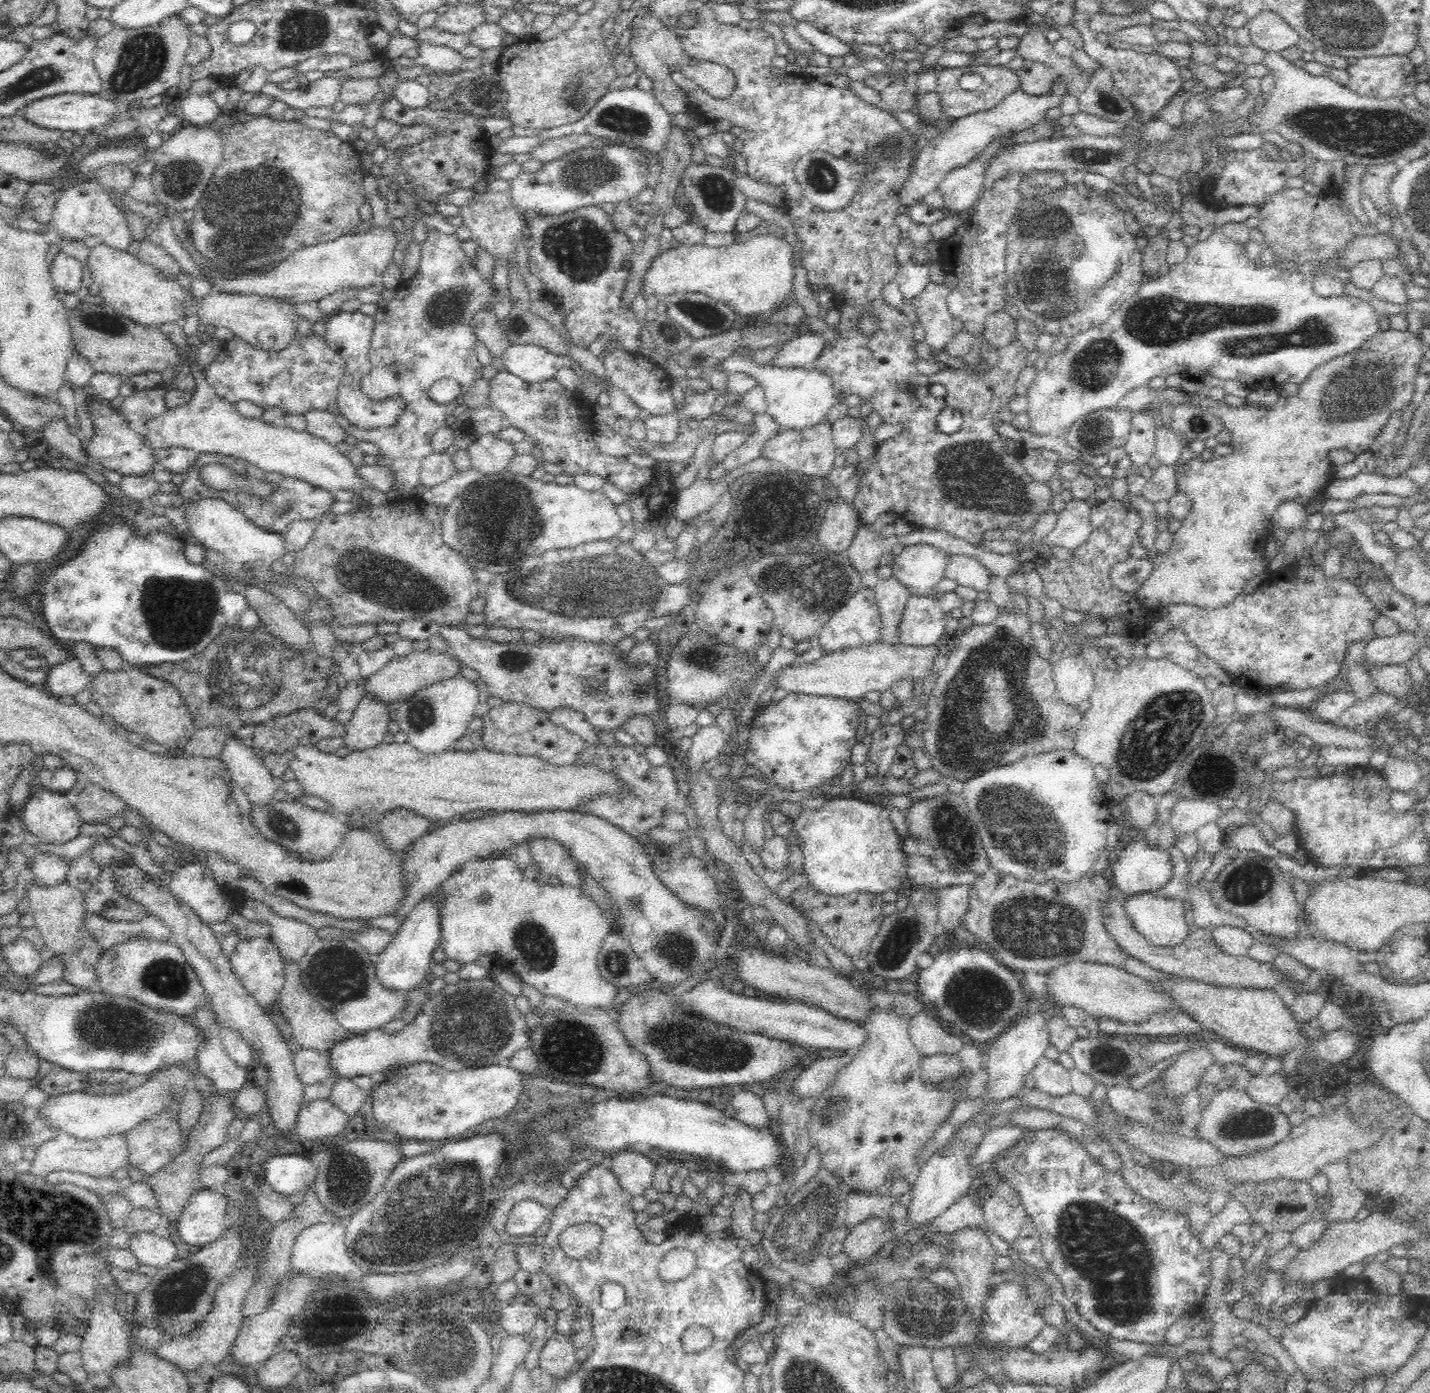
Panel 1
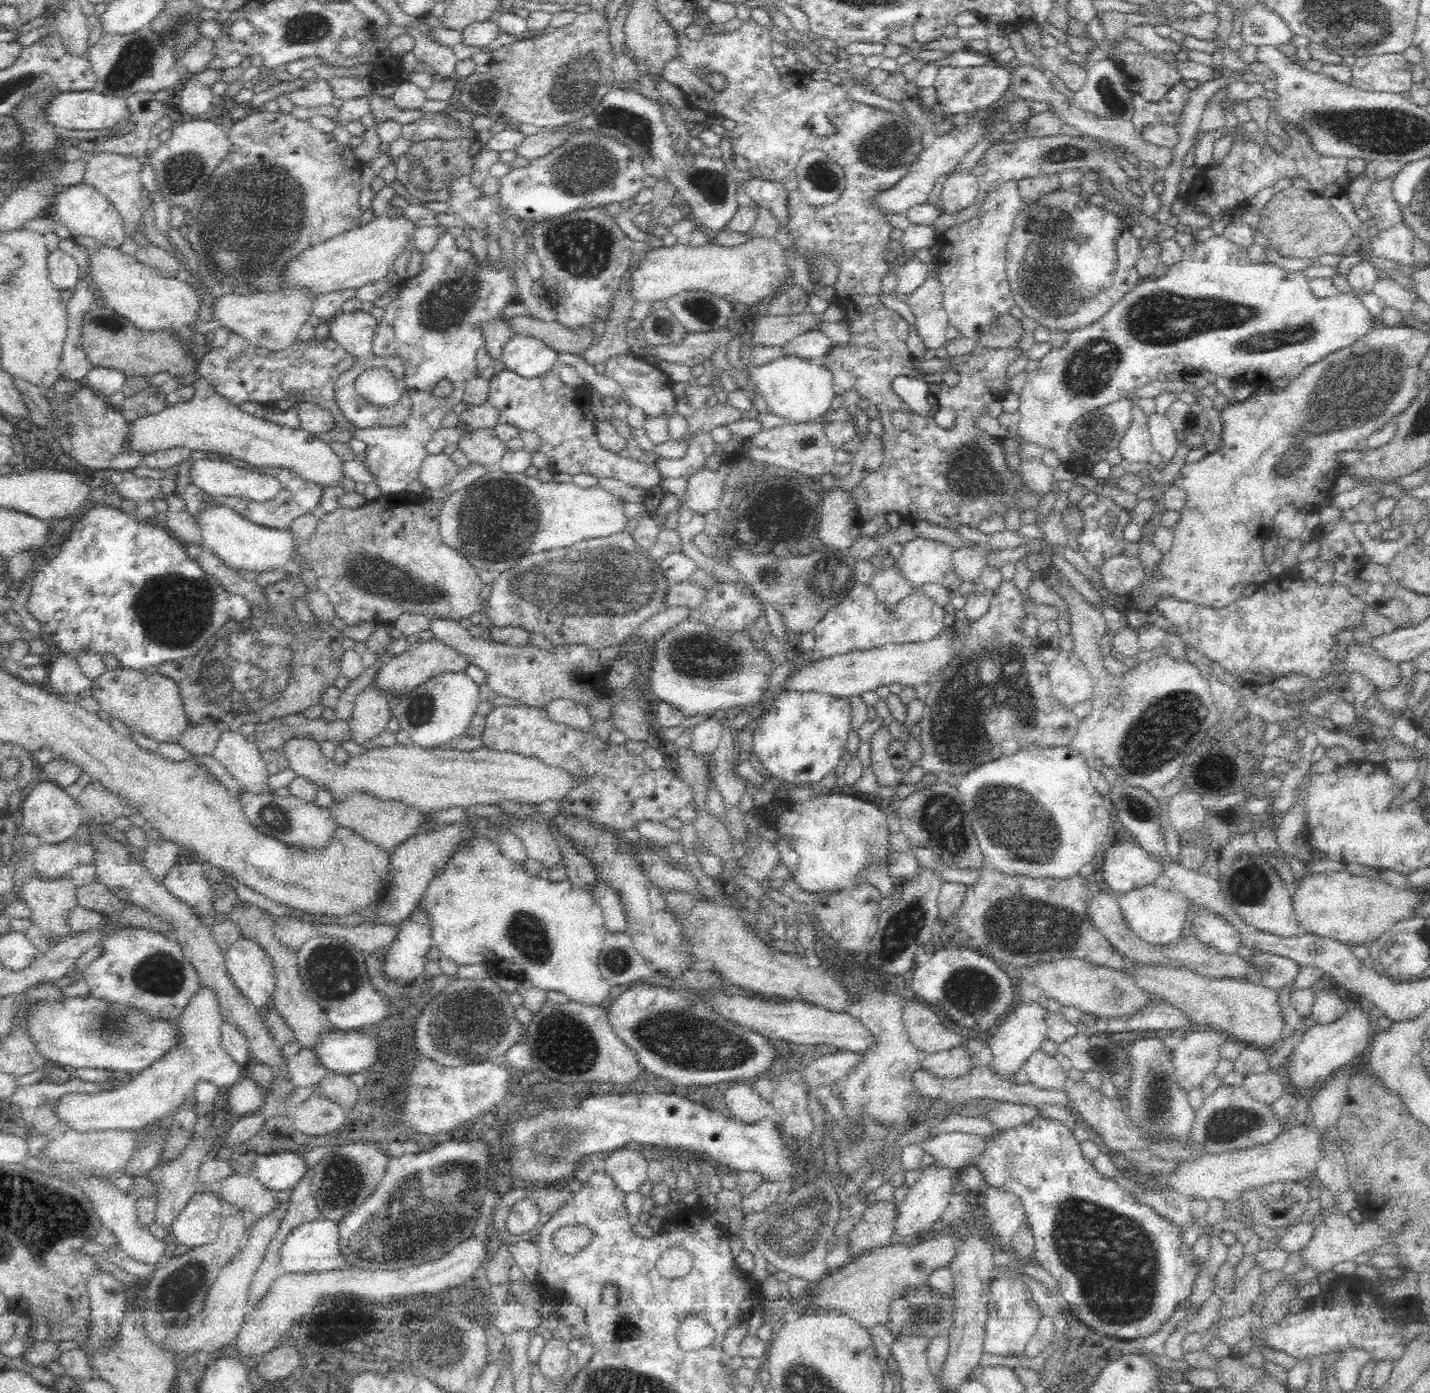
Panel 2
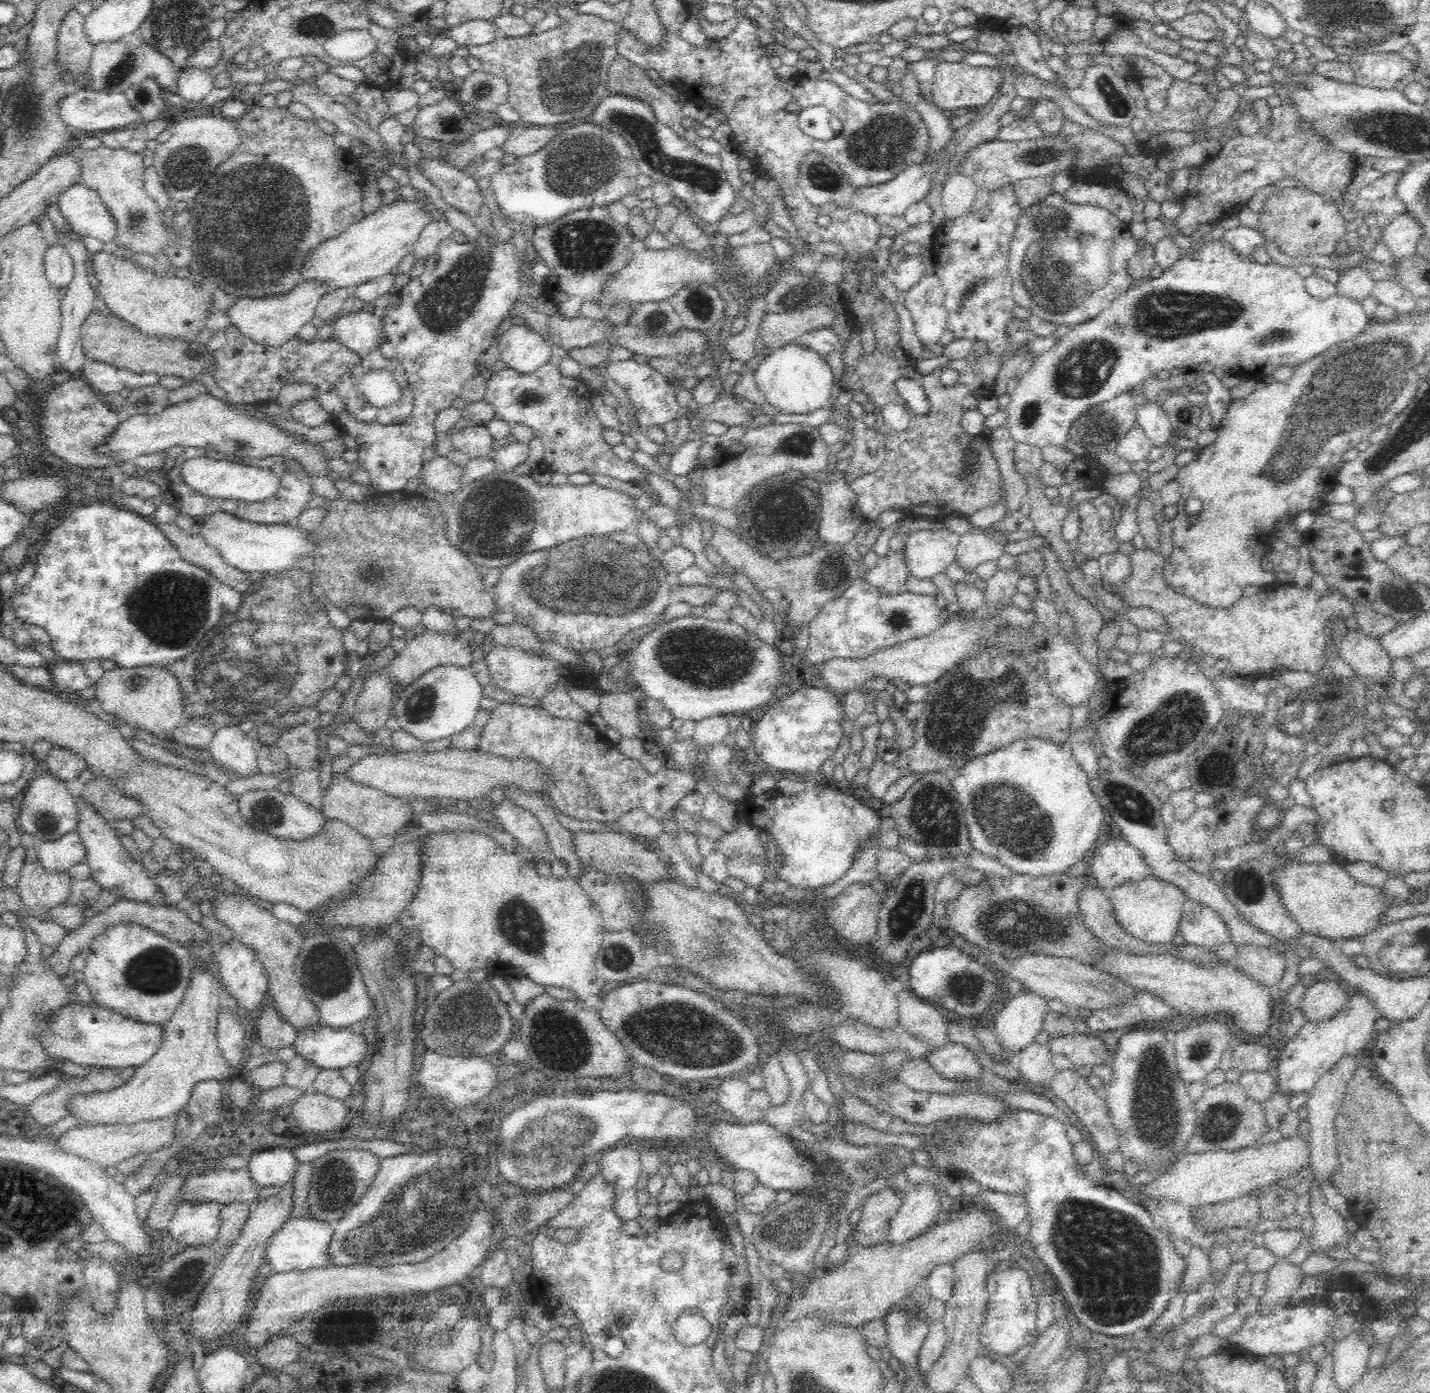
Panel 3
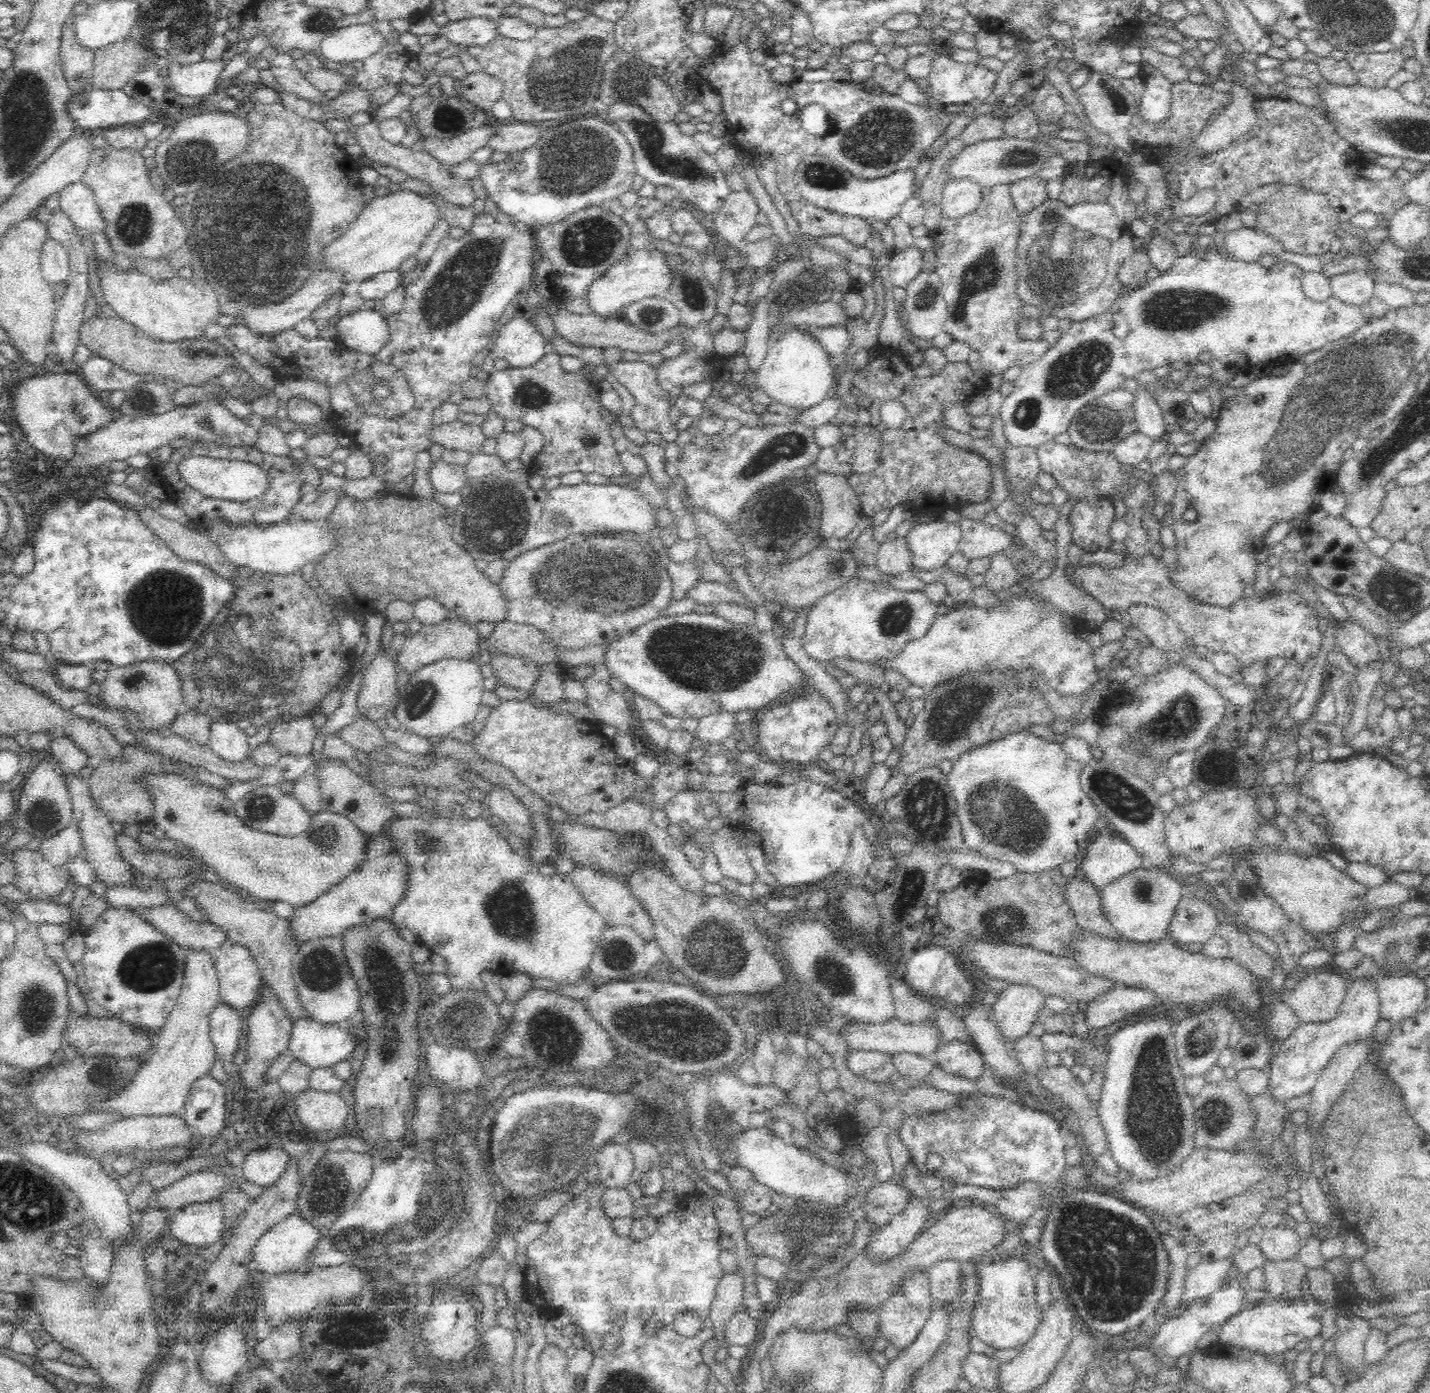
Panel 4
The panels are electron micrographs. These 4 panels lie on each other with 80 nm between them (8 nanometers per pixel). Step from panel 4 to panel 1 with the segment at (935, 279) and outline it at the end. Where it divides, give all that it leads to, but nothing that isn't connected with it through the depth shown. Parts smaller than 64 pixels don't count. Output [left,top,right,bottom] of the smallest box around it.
[910,282,954,352]

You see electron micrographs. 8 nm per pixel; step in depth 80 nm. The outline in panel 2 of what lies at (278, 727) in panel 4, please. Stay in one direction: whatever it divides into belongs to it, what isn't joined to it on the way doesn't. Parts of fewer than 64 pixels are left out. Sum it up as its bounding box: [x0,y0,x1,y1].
[281,737,576,817]

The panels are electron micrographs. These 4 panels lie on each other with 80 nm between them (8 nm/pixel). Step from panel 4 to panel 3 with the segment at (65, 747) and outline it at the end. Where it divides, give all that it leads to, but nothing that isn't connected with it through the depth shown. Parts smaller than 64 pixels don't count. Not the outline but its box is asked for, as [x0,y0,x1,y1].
[44,746,88,783]

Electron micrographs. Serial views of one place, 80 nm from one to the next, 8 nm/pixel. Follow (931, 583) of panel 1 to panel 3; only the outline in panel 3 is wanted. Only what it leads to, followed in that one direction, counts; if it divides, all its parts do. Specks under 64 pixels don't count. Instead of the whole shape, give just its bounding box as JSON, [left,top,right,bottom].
[904,527,960,579]

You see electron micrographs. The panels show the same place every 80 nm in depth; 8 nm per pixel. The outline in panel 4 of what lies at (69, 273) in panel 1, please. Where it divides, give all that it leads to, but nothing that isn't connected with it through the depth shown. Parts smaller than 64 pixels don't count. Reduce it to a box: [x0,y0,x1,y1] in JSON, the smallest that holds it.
[40,239,70,286]

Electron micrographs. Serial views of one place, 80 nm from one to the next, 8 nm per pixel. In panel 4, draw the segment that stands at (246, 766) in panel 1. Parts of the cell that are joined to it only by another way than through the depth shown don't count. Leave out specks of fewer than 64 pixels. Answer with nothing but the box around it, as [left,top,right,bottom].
[207,717,250,764]

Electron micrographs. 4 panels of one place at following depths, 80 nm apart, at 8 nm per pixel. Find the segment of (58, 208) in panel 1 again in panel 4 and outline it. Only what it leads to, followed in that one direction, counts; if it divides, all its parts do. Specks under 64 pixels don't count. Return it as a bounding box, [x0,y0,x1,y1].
[59,180,106,233]

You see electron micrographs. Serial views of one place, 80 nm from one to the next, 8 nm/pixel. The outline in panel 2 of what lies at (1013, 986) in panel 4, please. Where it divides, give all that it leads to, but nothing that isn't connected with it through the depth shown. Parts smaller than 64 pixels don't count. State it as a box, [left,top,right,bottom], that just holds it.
[988,1000,1048,1080]

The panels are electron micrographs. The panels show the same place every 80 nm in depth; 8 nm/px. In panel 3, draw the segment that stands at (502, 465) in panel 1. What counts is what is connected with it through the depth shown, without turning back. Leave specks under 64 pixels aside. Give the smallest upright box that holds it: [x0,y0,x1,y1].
[448,424,495,458]

